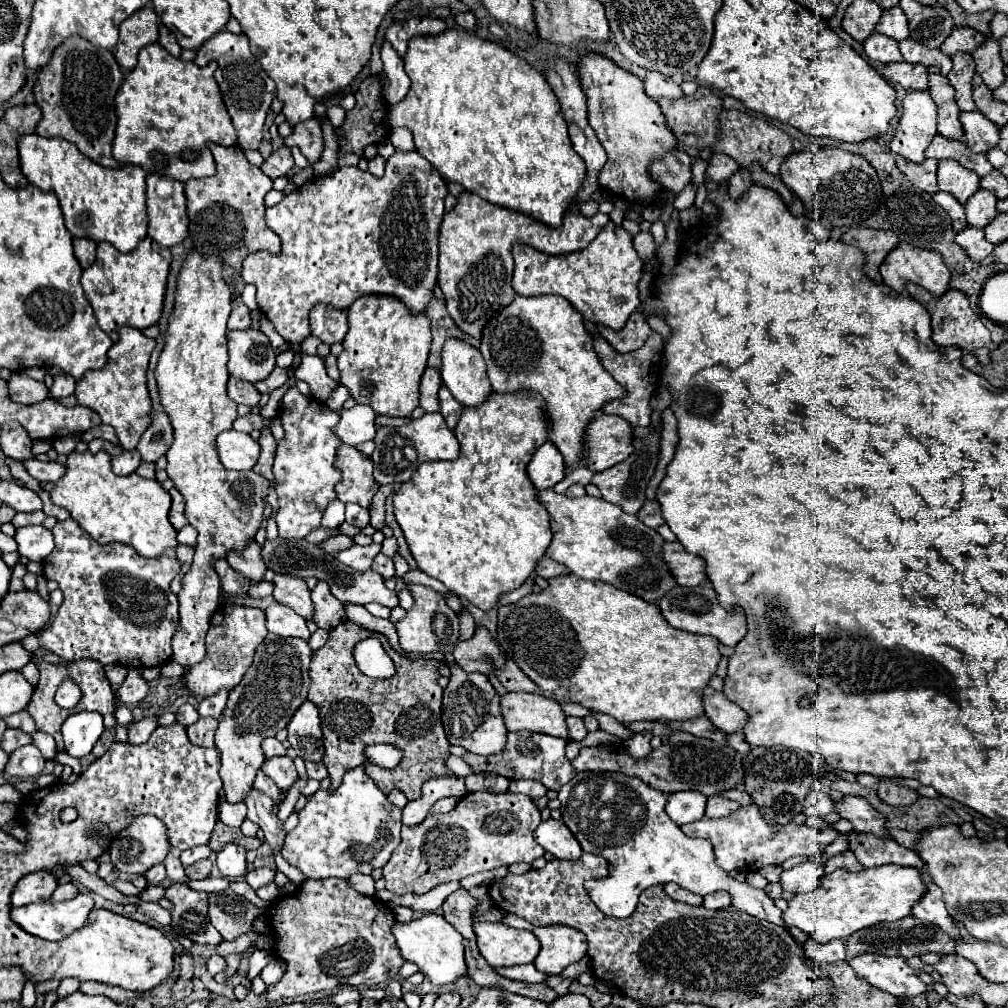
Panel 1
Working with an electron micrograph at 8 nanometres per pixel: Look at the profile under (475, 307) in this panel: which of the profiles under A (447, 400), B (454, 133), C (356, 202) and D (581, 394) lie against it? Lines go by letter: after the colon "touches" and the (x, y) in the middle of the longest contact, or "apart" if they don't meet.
A: apart
B: touches (518, 211)
C: touches (438, 249)
D: touches (495, 314)

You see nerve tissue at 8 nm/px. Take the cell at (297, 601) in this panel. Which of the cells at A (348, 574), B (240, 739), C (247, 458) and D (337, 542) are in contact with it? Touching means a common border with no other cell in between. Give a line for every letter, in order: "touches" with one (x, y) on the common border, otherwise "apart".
A: touches (292, 575)
B: apart
C: apart
D: apart

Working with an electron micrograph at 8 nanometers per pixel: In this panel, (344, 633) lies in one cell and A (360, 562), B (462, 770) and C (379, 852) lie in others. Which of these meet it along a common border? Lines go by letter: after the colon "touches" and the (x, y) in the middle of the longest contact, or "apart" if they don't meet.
A: apart
B: touches (447, 767)
C: touches (367, 775)

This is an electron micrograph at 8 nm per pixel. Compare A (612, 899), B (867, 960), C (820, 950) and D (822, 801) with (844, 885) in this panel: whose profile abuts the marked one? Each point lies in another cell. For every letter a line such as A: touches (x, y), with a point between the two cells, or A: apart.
A: touches (783, 919)
B: apart
C: touches (826, 941)
D: apart

